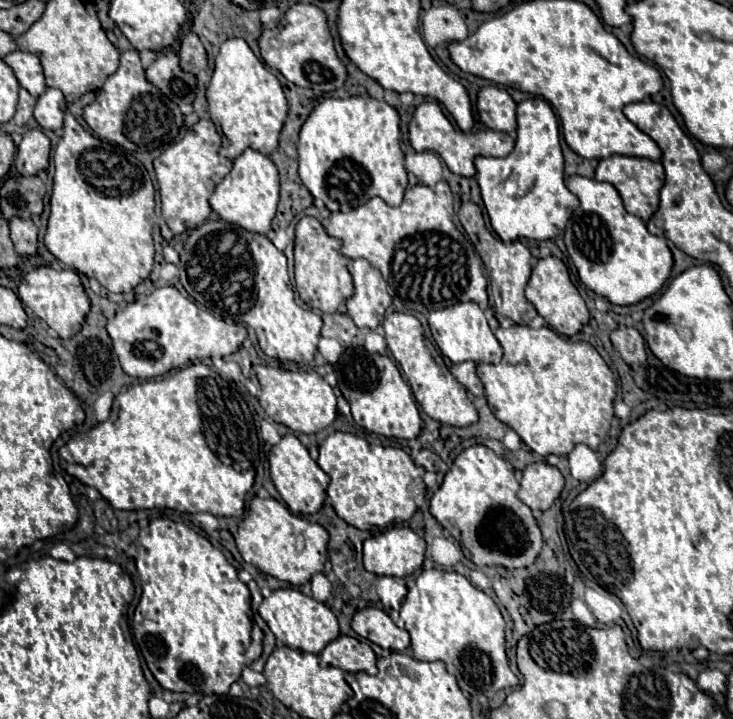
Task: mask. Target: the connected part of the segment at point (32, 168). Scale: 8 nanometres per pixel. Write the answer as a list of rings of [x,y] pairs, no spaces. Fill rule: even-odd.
[[[30,129],[22,135],[14,167],[20,175],[38,175],[48,169],[50,161],[50,139],[40,129]]]

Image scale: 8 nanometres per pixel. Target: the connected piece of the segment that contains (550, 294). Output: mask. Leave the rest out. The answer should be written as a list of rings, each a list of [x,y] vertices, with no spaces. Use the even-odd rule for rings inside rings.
[[[544,257],[532,269],[532,275],[526,285],[526,299],[536,307],[536,311],[548,321],[548,325],[560,335],[576,335],[588,323],[588,309],[578,289],[570,281],[568,269],[558,257]]]

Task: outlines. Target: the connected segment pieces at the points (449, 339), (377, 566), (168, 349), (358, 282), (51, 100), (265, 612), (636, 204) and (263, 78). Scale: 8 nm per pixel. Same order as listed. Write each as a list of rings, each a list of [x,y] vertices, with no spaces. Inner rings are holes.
[[[474,301],[456,303],[448,309],[430,313],[428,325],[430,325],[430,331],[432,331],[436,345],[452,363],[474,361],[474,363],[494,363],[496,365],[502,359],[502,347],[488,327],[484,311]]]
[[[392,527],[364,541],[364,567],[376,575],[406,577],[422,567],[426,541],[410,527]]]
[[[170,285],[134,301],[134,305],[130,303],[122,313],[116,313],[116,317],[108,321],[106,329],[114,341],[122,369],[140,379],[164,375],[192,359],[232,355],[248,337],[248,331],[242,323],[222,319],[218,313],[208,311]]]
[[[364,259],[348,261],[348,271],[354,279],[354,295],[346,299],[346,309],[356,327],[376,329],[386,309],[392,305],[392,297],[386,291],[386,281],[380,271]]]
[[[46,89],[46,93],[38,99],[38,105],[34,109],[34,119],[42,129],[58,131],[62,129],[66,113],[66,101],[60,89]]]
[[[296,589],[272,591],[272,595],[262,601],[258,613],[268,623],[270,631],[276,635],[278,641],[282,641],[286,647],[298,649],[302,653],[320,655],[324,645],[332,643],[340,635],[336,615],[324,603],[320,603],[312,597],[306,597],[304,593],[300,593]]]
[[[612,155],[608,159],[602,159],[596,167],[596,181],[606,181],[612,183],[628,213],[648,221],[656,211],[658,211],[658,201],[660,201],[660,189],[664,185],[664,167],[660,161],[650,161],[650,159],[640,159],[640,157],[626,157],[626,155]]]
[[[226,39],[216,57],[208,87],[210,119],[220,137],[220,155],[234,161],[246,147],[270,155],[278,147],[278,135],[286,121],[288,103],[278,77],[252,53],[244,39]]]

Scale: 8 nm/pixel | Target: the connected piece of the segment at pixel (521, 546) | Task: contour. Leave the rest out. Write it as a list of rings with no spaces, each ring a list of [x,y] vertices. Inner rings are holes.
[[[474,445],[454,459],[440,489],[432,495],[430,513],[462,543],[460,547],[466,559],[474,565],[500,565],[506,569],[528,567],[540,555],[542,535],[530,507],[516,497],[518,487],[514,467],[508,461],[484,445]]]

